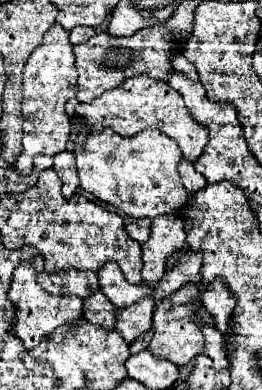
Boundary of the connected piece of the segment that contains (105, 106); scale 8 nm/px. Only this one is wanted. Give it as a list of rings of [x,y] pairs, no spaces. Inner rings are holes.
[[[133,76],[127,78],[123,84],[117,88],[101,94],[99,98],[87,102],[87,104],[77,104],[75,112],[91,126],[91,130],[99,132],[105,128],[111,128],[119,136],[135,136],[137,132],[145,128],[157,128],[175,142],[179,142],[179,148],[183,152],[183,158],[189,162],[195,162],[201,154],[205,144],[209,142],[209,132],[205,126],[195,124],[183,98],[167,84],[159,80],[151,80],[149,76]]]

